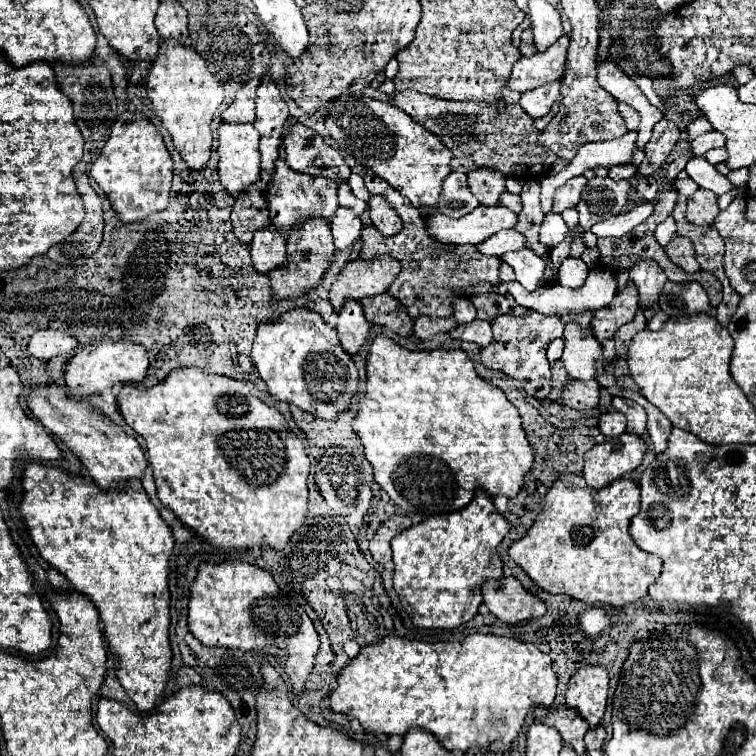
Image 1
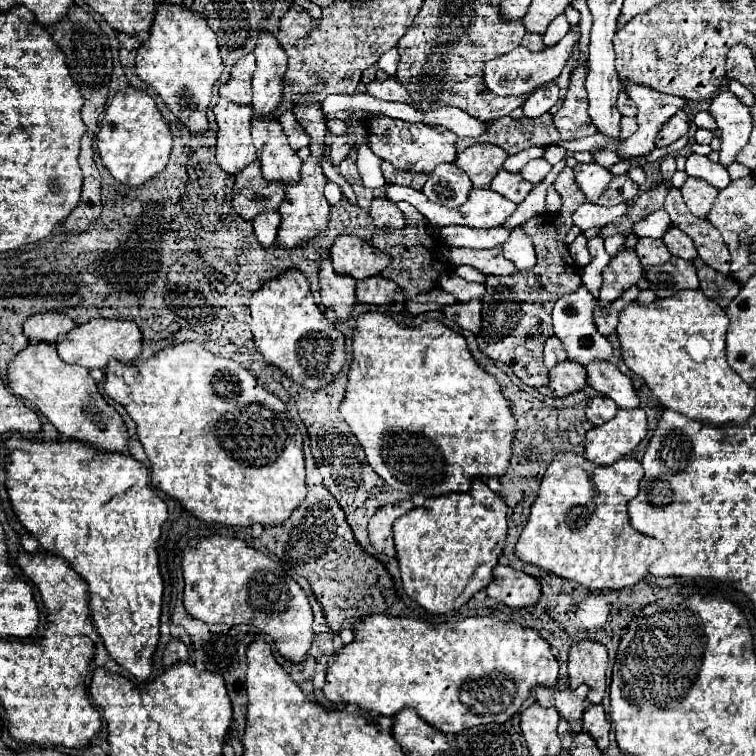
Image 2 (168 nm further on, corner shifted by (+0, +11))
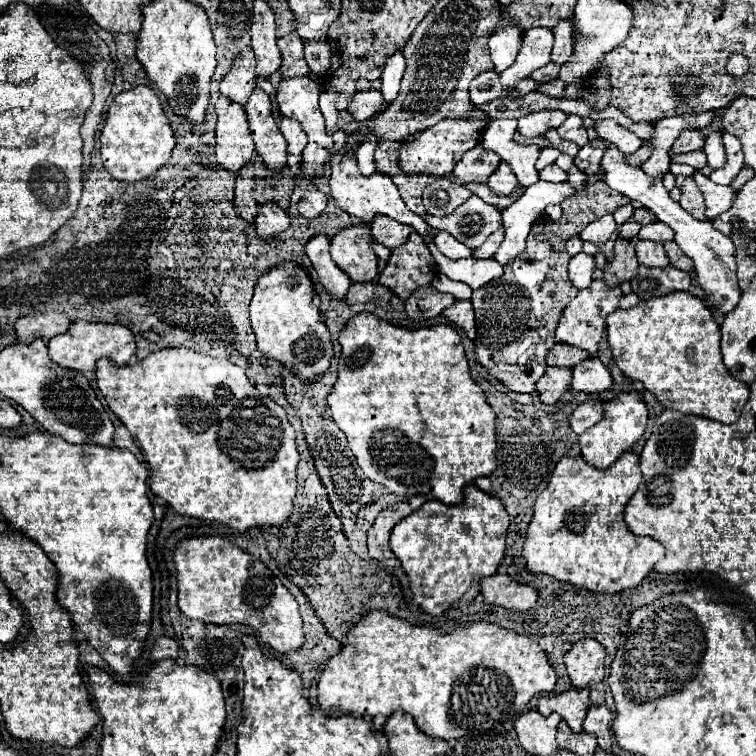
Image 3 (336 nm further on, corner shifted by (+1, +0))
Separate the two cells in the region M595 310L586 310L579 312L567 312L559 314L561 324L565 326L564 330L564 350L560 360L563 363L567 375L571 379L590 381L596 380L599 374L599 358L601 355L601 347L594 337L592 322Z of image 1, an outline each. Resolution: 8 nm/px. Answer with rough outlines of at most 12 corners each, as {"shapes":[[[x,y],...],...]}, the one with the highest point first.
{"shapes":[[[595,310],[559,314],[563,326],[575,323],[586,335],[594,335]],[[575,323],[560,360],[571,379],[596,380],[601,347]]]}

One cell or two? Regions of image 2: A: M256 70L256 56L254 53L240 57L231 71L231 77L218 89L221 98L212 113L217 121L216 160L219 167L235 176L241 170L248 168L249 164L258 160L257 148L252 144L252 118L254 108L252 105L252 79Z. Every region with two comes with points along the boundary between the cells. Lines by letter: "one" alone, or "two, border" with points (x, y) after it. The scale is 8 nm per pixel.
A: two, border (221, 98), (224, 97), (235, 103), (251, 105)

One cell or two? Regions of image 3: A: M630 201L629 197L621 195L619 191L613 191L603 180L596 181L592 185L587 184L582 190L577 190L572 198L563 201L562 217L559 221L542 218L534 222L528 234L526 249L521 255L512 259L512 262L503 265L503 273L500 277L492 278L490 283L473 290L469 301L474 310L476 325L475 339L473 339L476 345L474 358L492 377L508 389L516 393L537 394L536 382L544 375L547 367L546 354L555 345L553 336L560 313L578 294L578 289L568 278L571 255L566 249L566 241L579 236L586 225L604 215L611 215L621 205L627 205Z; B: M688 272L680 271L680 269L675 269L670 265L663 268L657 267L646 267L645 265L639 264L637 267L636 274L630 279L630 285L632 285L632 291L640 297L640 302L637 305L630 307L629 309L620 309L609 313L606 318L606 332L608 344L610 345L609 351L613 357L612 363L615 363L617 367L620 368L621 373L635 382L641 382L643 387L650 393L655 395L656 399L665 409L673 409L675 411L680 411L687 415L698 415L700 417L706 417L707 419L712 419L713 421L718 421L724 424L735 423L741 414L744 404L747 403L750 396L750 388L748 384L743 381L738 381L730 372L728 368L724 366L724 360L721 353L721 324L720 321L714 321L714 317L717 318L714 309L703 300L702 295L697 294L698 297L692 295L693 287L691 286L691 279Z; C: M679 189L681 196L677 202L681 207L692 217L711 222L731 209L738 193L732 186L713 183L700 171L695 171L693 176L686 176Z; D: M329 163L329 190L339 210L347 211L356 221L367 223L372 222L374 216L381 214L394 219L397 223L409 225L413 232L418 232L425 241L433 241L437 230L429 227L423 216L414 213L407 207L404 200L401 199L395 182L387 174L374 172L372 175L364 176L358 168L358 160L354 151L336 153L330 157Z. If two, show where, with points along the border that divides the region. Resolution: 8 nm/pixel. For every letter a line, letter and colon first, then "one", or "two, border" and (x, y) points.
A: one
B: two, border (691, 291), (672, 290), (660, 296), (641, 300)
C: two, border (693, 176), (693, 181), (704, 200), (705, 219)
D: one

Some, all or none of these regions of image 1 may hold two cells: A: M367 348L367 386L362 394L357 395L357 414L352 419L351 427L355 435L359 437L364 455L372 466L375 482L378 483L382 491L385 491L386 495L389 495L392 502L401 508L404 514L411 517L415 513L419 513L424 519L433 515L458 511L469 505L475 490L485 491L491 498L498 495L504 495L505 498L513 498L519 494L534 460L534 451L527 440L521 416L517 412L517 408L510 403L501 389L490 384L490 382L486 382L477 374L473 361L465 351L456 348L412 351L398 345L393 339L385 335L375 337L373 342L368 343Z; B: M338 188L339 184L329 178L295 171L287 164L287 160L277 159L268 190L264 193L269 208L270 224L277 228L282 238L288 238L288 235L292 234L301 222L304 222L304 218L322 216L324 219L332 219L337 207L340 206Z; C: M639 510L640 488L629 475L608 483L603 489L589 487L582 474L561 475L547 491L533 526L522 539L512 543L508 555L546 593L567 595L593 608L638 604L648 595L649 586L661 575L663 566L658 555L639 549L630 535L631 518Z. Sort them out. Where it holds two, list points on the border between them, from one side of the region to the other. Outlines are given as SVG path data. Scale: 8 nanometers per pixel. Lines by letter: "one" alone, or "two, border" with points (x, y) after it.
A: one
B: one
C: one

